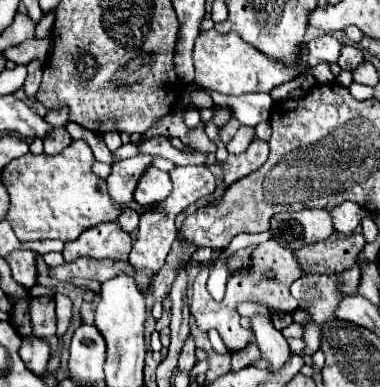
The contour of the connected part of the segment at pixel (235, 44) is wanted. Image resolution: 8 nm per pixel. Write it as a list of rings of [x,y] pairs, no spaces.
[[[215,30],[201,32],[193,50],[195,82],[203,88],[217,90],[221,94],[247,94],[247,92],[271,92],[275,86],[293,80],[295,72],[265,58],[251,44],[245,44],[235,32],[219,34]]]

